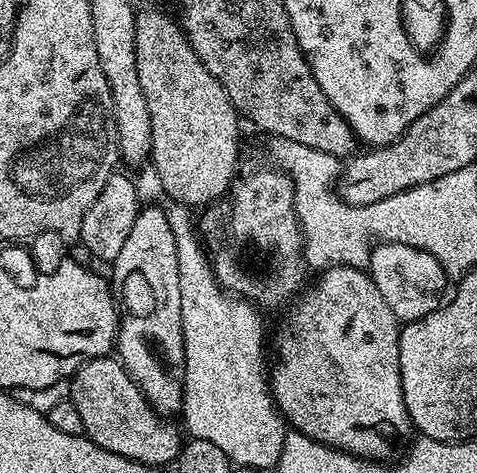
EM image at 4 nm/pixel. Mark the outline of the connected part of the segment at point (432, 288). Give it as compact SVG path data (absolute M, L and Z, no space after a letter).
M382 242L373 245L366 270L378 292L382 292L386 304L390 304L390 312L394 312L396 321L401 324L425 318L442 305L446 275L430 252L397 242Z

